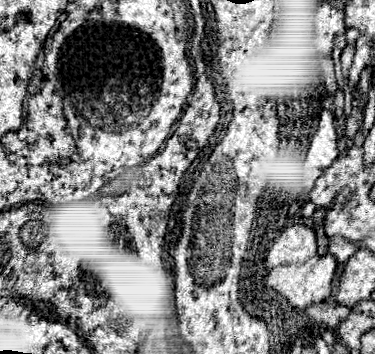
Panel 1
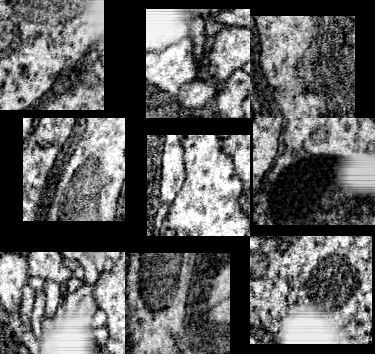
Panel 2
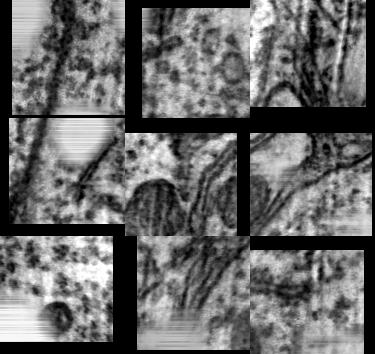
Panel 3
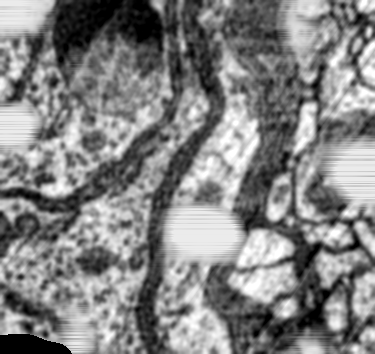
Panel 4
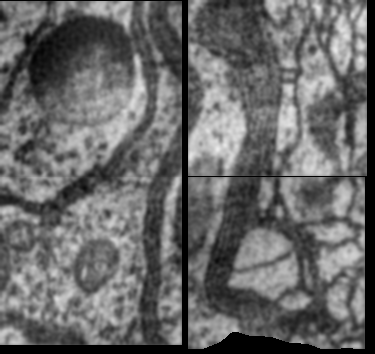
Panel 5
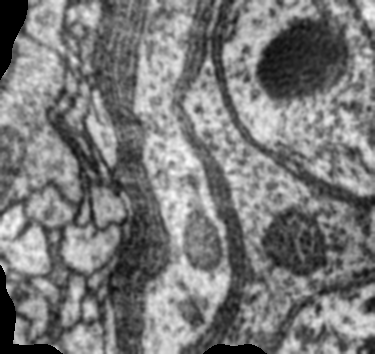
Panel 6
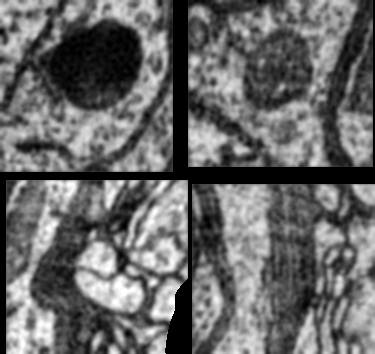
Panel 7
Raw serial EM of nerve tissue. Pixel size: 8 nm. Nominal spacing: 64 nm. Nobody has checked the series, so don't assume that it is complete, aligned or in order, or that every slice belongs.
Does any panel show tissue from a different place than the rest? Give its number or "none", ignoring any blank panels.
3

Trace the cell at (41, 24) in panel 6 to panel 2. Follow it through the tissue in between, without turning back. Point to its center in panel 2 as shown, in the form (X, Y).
(43, 260)

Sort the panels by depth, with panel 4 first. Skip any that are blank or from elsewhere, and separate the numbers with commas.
4, 5, 2, 1, 7, 6

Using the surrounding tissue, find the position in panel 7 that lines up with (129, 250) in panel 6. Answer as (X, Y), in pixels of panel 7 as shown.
(78, 284)

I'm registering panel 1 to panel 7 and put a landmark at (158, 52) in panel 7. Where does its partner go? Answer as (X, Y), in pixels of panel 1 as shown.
(179, 64)

